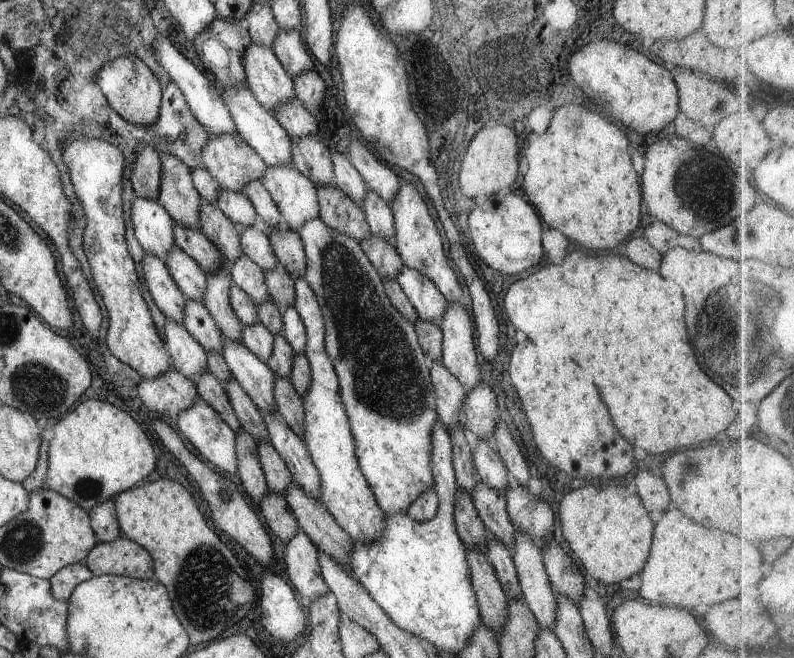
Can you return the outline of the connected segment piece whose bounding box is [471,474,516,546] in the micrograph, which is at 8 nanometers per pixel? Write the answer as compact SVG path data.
M477 474L476 480L478 482L472 490L472 500L488 534L504 542L506 546L514 546L516 532L507 513L505 495L480 482Z

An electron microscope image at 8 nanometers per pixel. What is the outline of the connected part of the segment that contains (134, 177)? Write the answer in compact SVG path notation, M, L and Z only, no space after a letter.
M140 145L131 165L131 186L141 198L157 200L161 184L161 161L159 154L150 145Z

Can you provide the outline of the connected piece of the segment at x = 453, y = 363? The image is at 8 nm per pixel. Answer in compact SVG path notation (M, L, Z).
M448 302L439 327L443 334L441 363L458 379L464 390L472 392L482 382L482 376L468 312L460 304Z

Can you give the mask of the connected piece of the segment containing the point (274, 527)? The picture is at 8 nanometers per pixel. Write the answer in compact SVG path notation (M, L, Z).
M269 490L268 496L262 498L259 506L268 522L268 528L283 543L290 542L296 536L296 532L300 532L296 517L292 514L286 497L282 494L272 494Z

